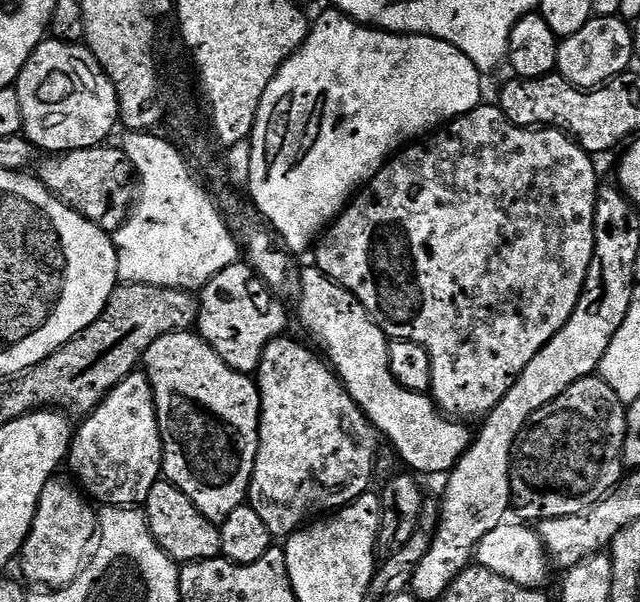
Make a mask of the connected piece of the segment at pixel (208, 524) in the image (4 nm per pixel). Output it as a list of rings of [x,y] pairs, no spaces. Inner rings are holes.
[[[168,480],[156,482],[143,503],[143,510],[157,542],[178,563],[195,562],[198,558],[216,558],[221,554],[220,525],[205,515],[175,483]]]

